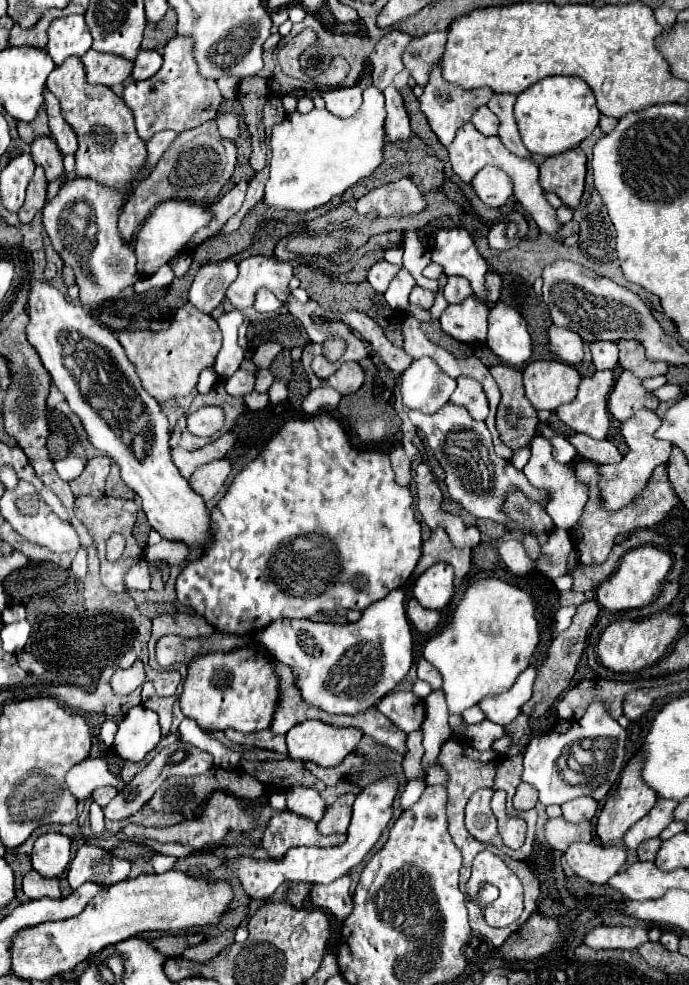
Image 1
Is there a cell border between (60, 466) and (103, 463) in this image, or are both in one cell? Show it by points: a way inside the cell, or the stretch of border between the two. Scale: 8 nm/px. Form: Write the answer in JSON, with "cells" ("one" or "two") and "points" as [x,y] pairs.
{"cells":"two","points":[[68,482],[72,481],[75,477],[78,477],[83,472],[84,464]]}

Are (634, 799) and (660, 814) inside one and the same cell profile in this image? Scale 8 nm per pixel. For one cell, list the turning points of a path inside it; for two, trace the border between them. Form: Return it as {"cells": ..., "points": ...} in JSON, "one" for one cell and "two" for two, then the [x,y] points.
{"cells":"two","points":[[621,844],[625,833],[651,811],[658,798]]}

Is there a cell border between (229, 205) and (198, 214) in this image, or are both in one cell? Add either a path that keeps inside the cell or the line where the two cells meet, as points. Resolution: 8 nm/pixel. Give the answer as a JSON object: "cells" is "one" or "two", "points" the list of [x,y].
{"cells":"two","points":[[188,249],[188,244],[191,242],[191,239],[193,239],[193,237],[203,227],[206,227],[211,222],[212,209],[210,208],[210,205]]}

